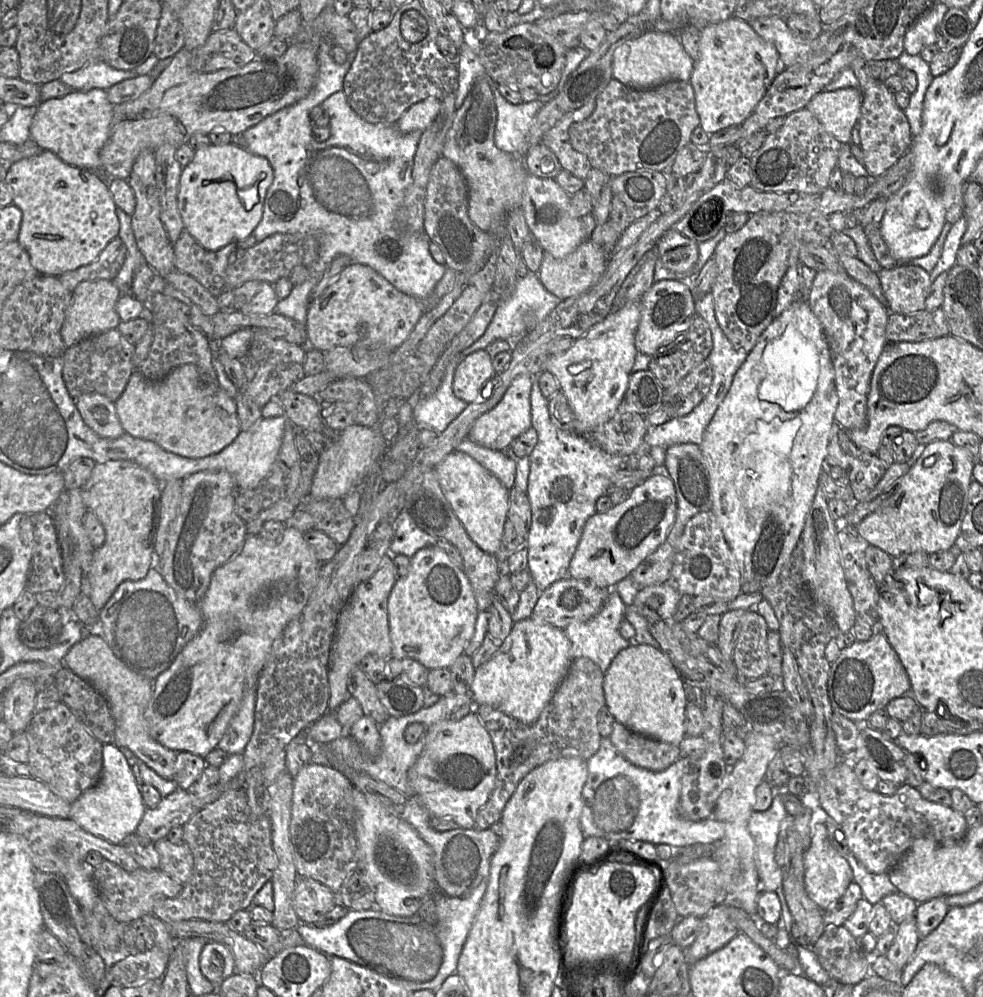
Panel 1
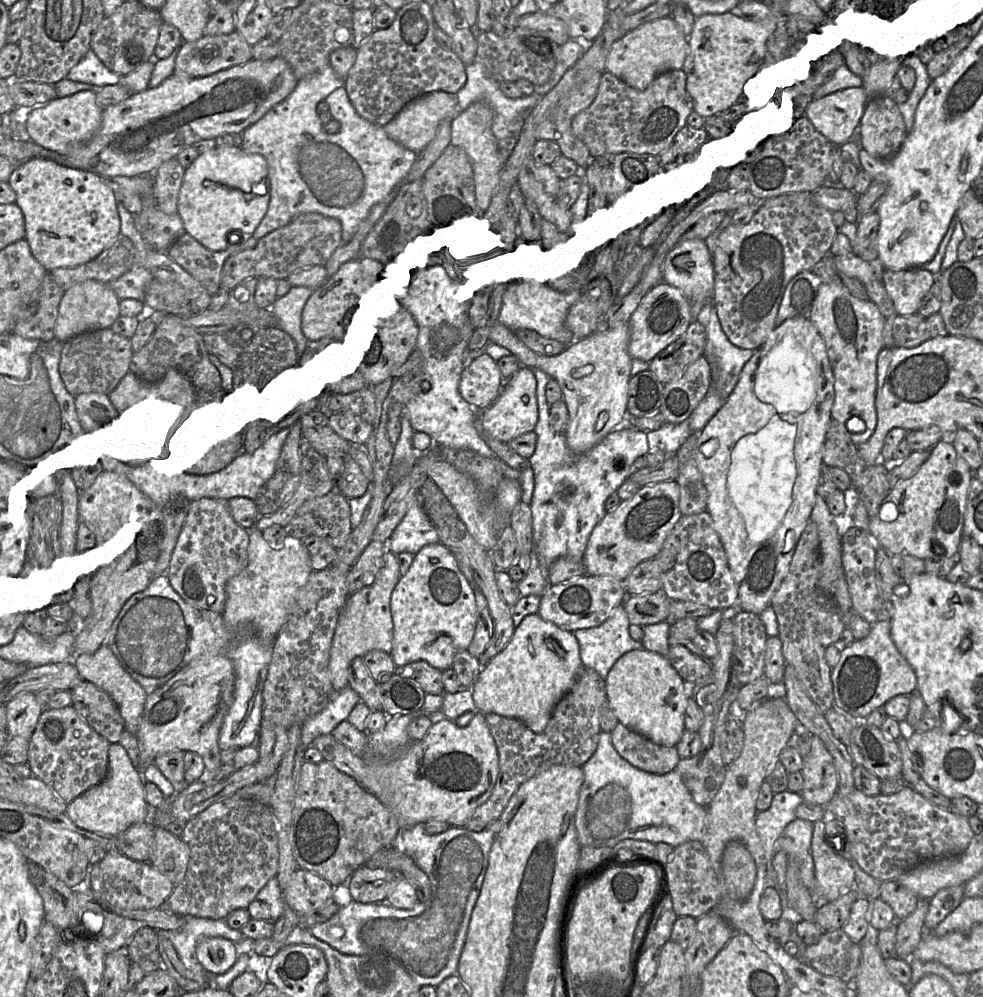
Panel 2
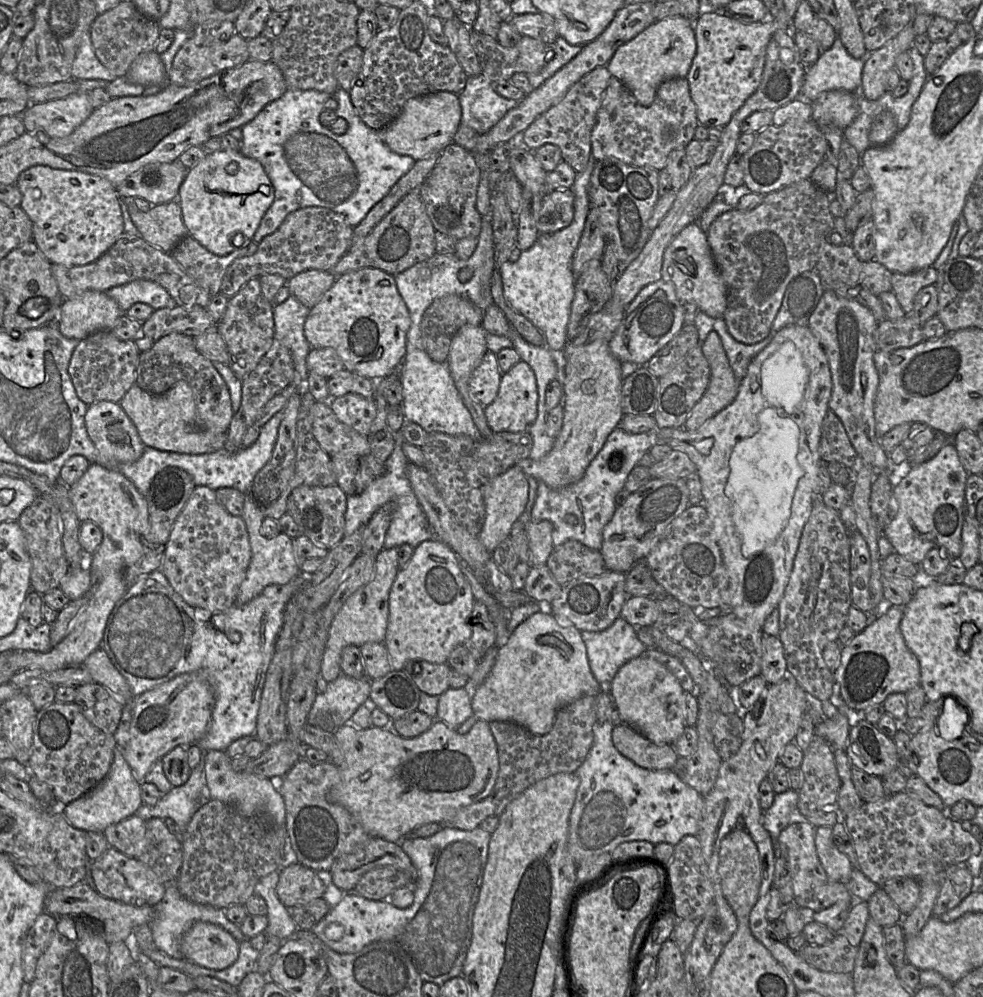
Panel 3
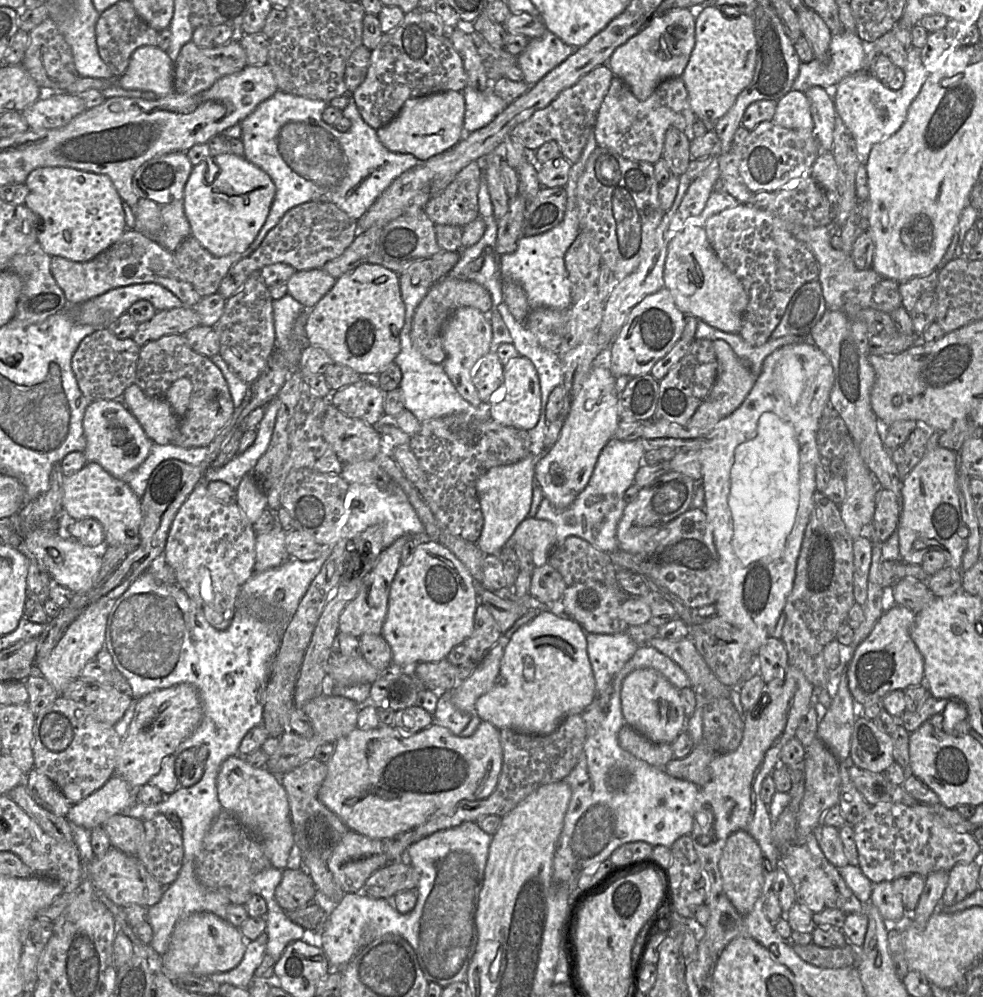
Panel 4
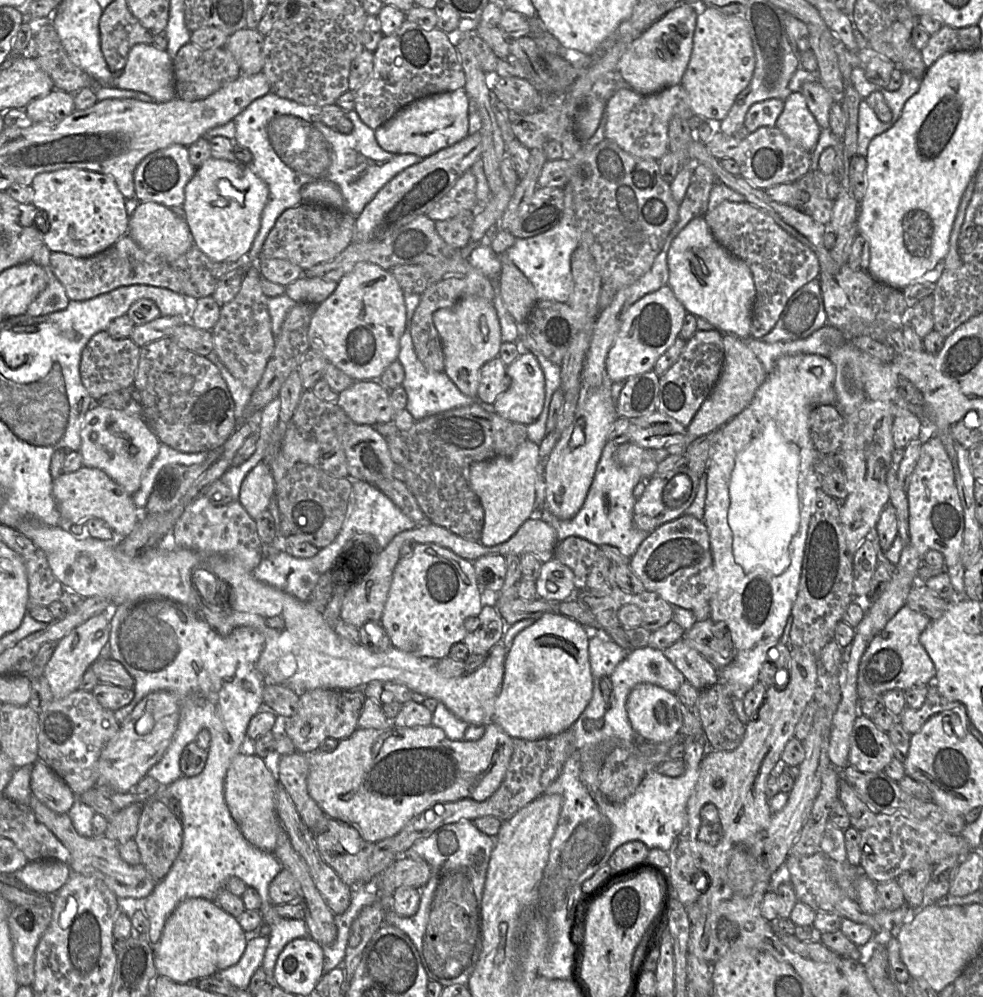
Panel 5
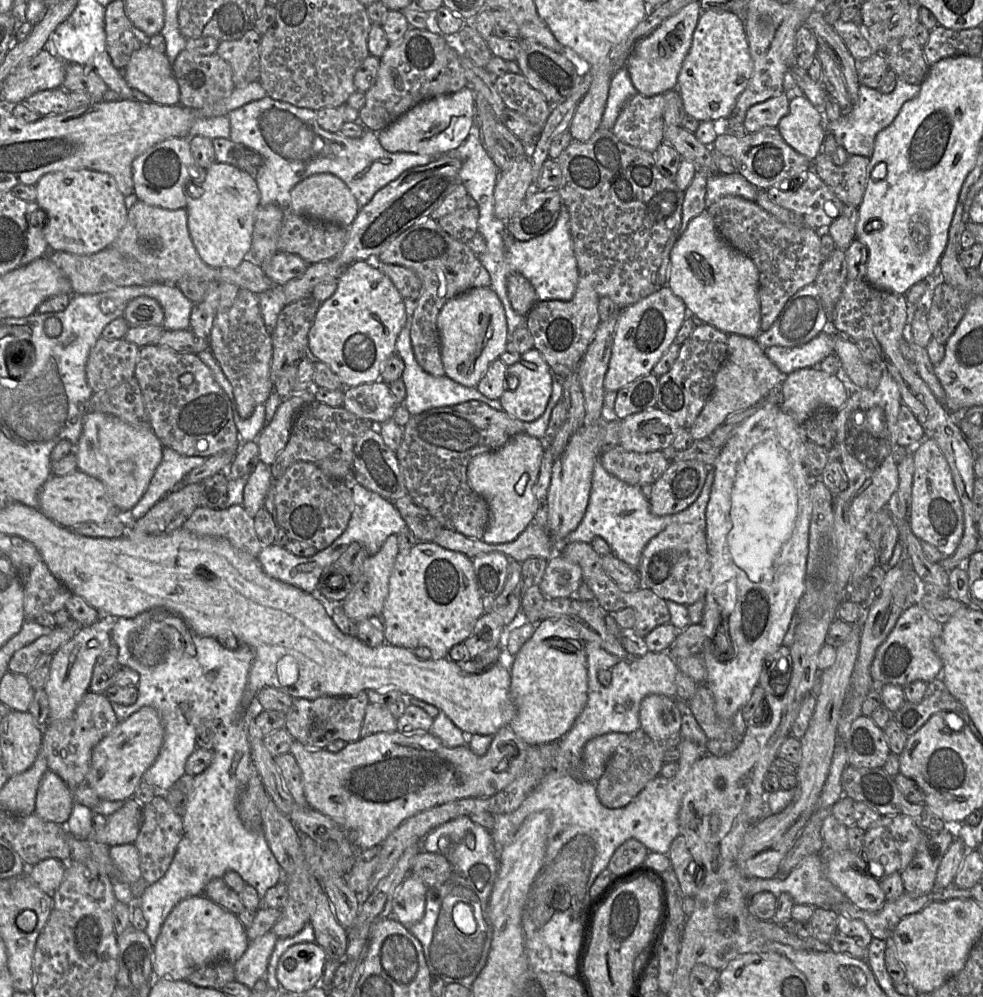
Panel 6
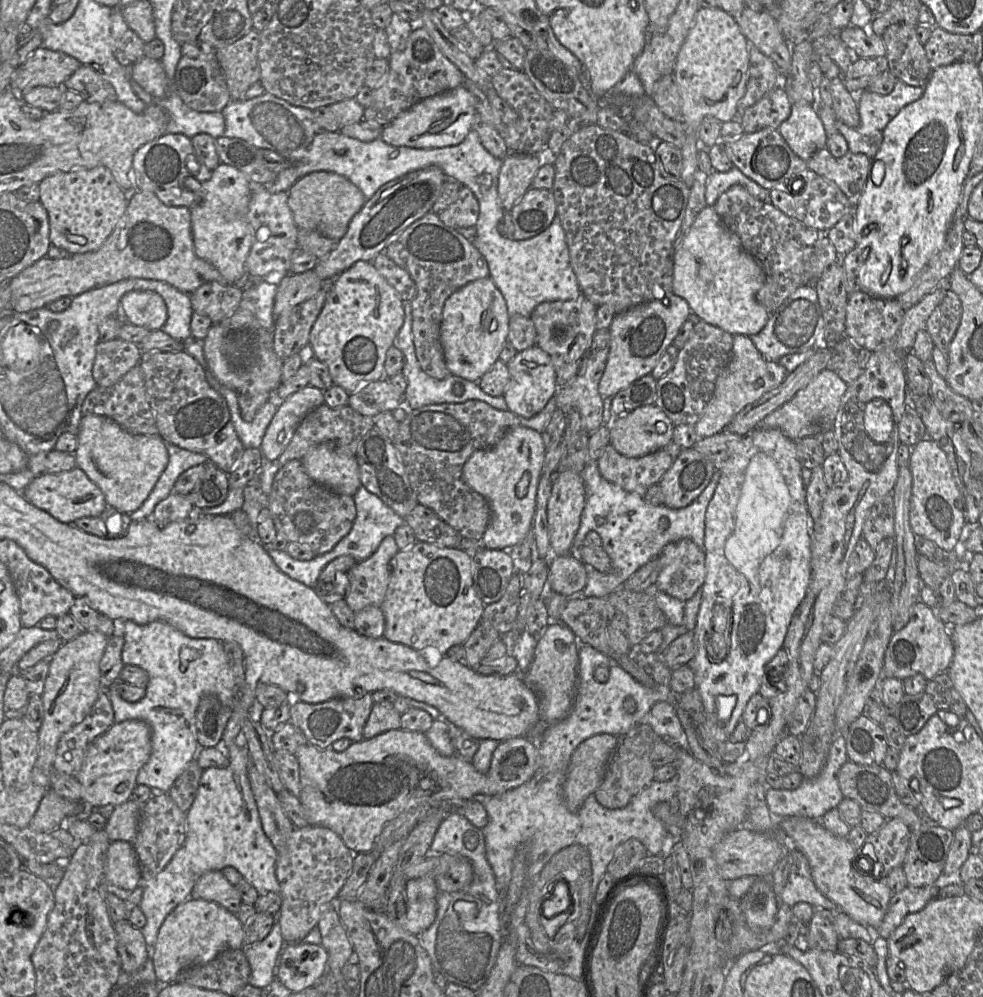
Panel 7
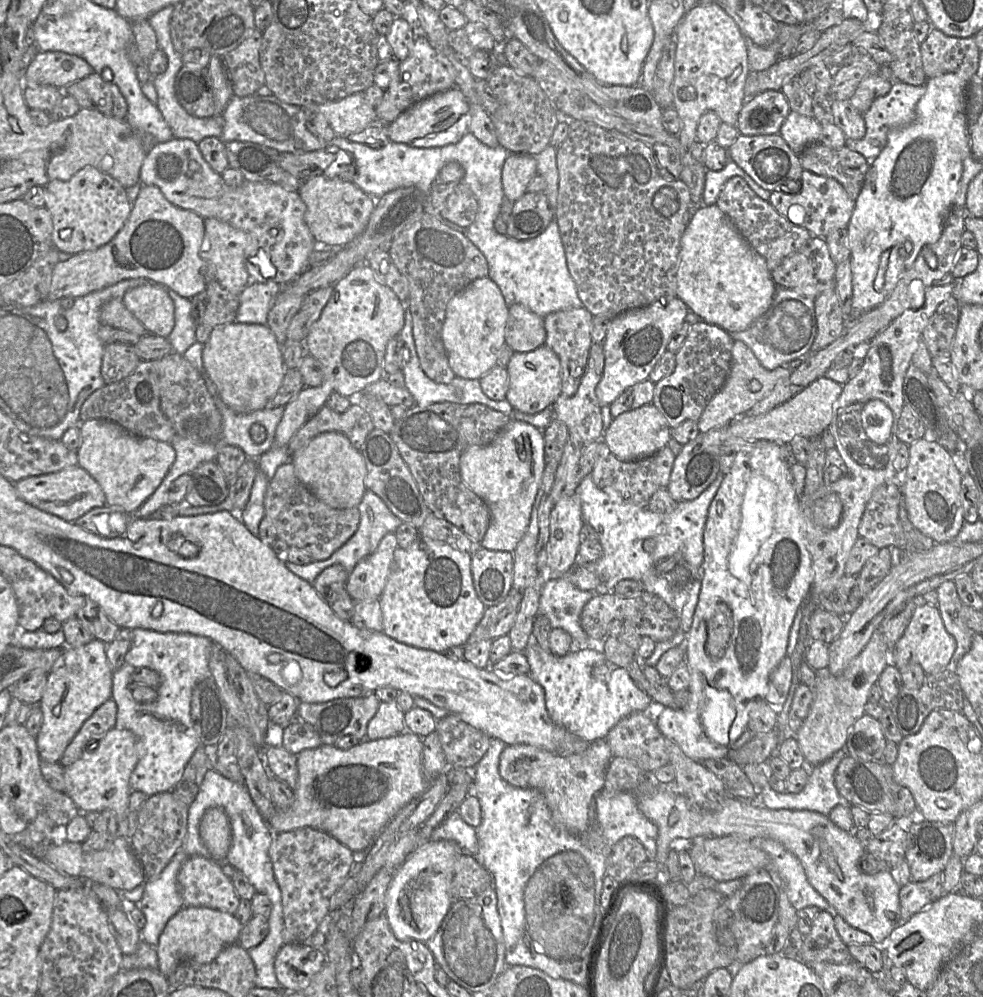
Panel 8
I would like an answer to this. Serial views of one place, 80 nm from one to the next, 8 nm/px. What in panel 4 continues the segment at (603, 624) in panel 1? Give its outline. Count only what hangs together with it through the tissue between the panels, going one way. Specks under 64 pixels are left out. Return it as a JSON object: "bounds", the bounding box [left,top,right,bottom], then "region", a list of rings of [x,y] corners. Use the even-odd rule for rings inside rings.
{"bounds":[587,629,639,694],"region":[[[624,629],[616,634],[587,633],[587,653],[598,694],[604,691],[616,674],[639,648]]]}

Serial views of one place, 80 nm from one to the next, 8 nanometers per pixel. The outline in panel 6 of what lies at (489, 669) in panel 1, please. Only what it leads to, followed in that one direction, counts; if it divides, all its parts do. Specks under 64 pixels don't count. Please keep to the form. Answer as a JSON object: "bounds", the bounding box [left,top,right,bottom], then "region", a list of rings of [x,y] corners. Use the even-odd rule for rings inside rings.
{"bounds":[508,619,588,745],"region":[[[547,619],[536,625],[536,629],[532,637],[524,643],[518,653],[510,660],[510,697],[516,706],[516,715],[509,723],[508,727],[528,745],[538,745],[559,740],[570,730],[584,709],[588,698],[587,657],[585,652],[585,643],[586,642],[580,637],[578,631],[573,626],[562,621]]]}

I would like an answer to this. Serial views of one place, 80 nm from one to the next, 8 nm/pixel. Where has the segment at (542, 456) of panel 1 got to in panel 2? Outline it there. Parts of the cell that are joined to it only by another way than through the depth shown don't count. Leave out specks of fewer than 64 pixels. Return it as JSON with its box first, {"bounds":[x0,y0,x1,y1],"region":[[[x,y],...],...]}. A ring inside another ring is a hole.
{"bounds":[528,367,649,573],"region":[[[530,367],[533,371],[535,383],[535,396],[538,409],[538,418],[534,427],[537,436],[533,454],[528,459],[534,474],[534,490],[530,502],[532,513],[532,557],[547,573],[550,565],[560,557],[582,560],[589,537],[594,527],[607,513],[605,501],[615,493],[622,483],[632,473],[632,464],[639,456],[646,455],[649,451],[645,431],[635,429],[631,421],[626,421],[618,428],[609,432],[599,443],[589,451],[576,454],[567,445],[563,433],[554,432],[549,424],[549,404],[545,396],[545,385],[549,375],[538,367]]]}

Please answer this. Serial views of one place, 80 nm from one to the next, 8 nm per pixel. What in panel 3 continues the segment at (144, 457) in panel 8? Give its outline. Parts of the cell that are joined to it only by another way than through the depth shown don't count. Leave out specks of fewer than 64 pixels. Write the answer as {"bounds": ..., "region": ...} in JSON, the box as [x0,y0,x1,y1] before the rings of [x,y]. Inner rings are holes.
{"bounds":[85,401,145,469],"region":[[[98,401],[88,405],[85,425],[87,433],[96,448],[95,463],[105,468],[116,469],[120,464],[132,463],[138,460],[144,452],[145,445],[139,437],[135,425],[119,403]]]}

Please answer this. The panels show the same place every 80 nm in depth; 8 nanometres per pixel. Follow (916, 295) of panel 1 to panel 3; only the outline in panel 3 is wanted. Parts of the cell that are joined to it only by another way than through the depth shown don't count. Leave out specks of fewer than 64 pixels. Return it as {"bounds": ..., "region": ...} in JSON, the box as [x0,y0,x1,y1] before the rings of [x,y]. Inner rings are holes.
{"bounds":[891,267,937,314],"region":[[[926,267],[910,273],[893,273],[891,277],[892,292],[895,294],[905,314],[910,314],[914,307],[914,299],[923,288],[935,285],[937,270]]]}

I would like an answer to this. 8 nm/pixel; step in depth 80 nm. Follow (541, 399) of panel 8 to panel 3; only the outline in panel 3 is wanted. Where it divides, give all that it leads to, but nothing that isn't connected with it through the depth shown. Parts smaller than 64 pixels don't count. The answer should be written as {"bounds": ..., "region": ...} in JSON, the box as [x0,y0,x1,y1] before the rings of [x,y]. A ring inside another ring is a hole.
{"bounds":[484,360,538,433],"region":[[[520,360],[501,377],[498,394],[492,403],[484,407],[484,415],[493,433],[519,433],[529,431],[537,418],[538,391],[536,377],[531,367]]]}

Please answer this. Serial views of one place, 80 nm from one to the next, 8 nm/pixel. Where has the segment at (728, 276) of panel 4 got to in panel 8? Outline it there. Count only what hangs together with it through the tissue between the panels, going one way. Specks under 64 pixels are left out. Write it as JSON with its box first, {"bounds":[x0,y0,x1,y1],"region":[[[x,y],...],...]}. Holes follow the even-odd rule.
{"bounds":[677,204,776,333],"region":[[[715,204],[697,205],[681,239],[678,270],[677,297],[704,322],[721,327],[728,333],[741,332],[764,314],[770,307],[776,284],[767,262],[741,235],[730,218]]]}

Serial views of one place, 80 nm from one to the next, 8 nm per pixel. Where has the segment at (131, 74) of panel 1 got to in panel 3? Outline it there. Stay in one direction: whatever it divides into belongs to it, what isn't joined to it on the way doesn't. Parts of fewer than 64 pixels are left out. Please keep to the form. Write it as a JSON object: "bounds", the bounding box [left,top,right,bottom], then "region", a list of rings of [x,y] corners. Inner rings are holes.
{"bounds":[71,31,117,82],"region":[[[91,31],[83,34],[71,70],[72,80],[104,80],[112,82],[117,77],[101,64],[91,42]]]}

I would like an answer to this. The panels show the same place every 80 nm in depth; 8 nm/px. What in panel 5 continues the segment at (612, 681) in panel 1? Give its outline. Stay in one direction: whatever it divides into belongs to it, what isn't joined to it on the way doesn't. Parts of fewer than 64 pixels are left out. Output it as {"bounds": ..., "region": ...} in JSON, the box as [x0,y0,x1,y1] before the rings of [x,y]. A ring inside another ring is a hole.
{"bounds":[626,684,683,743],"region":[[[654,684],[636,685],[627,698],[626,711],[638,738],[651,743],[661,743],[674,738],[683,725],[681,702],[677,695]]]}

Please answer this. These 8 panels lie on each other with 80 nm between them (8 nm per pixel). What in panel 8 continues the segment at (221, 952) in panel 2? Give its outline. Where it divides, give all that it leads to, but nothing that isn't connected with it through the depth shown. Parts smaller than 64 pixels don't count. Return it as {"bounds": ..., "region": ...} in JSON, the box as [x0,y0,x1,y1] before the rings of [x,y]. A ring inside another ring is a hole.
{"bounds":[155,907,242,976],"region":[[[183,907],[169,919],[155,947],[158,970],[168,976],[183,961],[211,962],[226,946],[239,942],[242,926],[233,914],[206,907]]]}

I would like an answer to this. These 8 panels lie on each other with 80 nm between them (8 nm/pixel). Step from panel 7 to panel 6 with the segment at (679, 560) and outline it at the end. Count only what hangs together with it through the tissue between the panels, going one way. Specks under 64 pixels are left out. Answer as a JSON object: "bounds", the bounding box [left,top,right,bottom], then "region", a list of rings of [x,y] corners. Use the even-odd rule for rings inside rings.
{"bounds":[637,523,711,605],"region":[[[691,523],[670,524],[645,546],[637,568],[641,588],[648,588],[664,600],[691,605],[703,598],[711,581],[706,532]]]}

